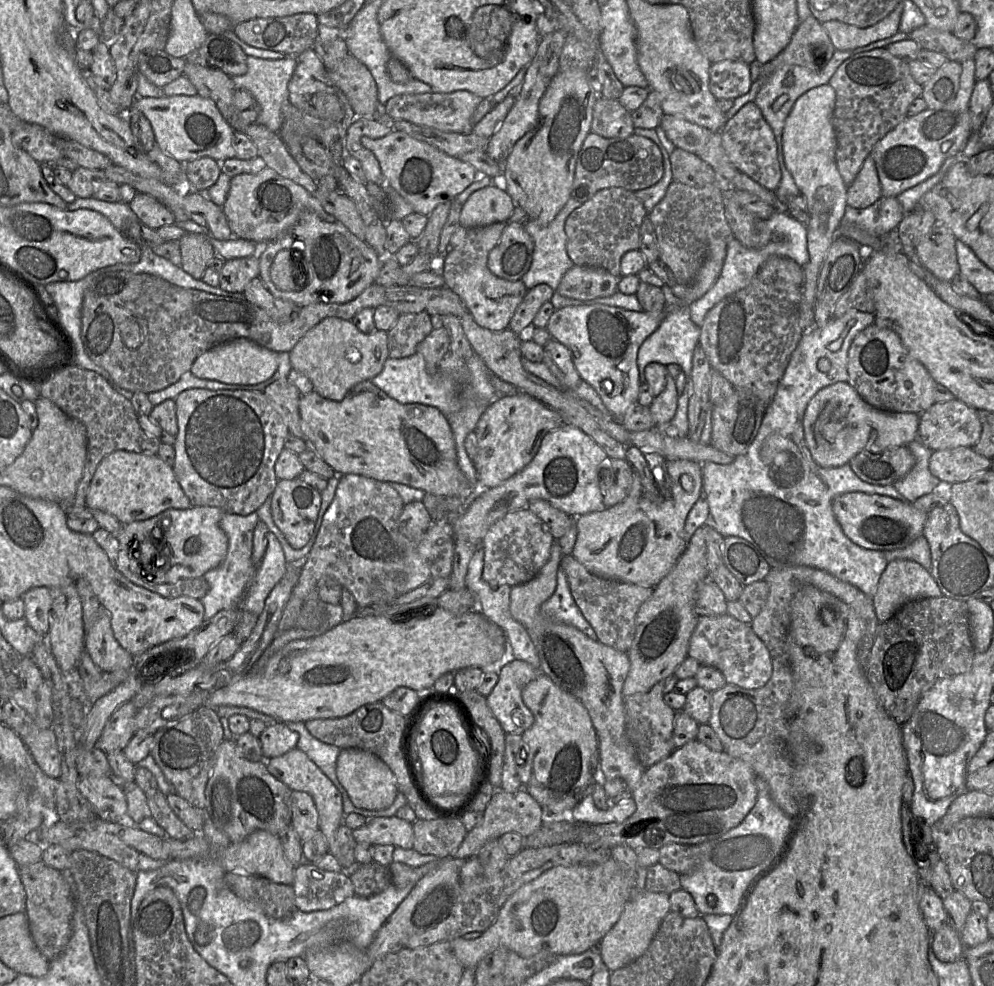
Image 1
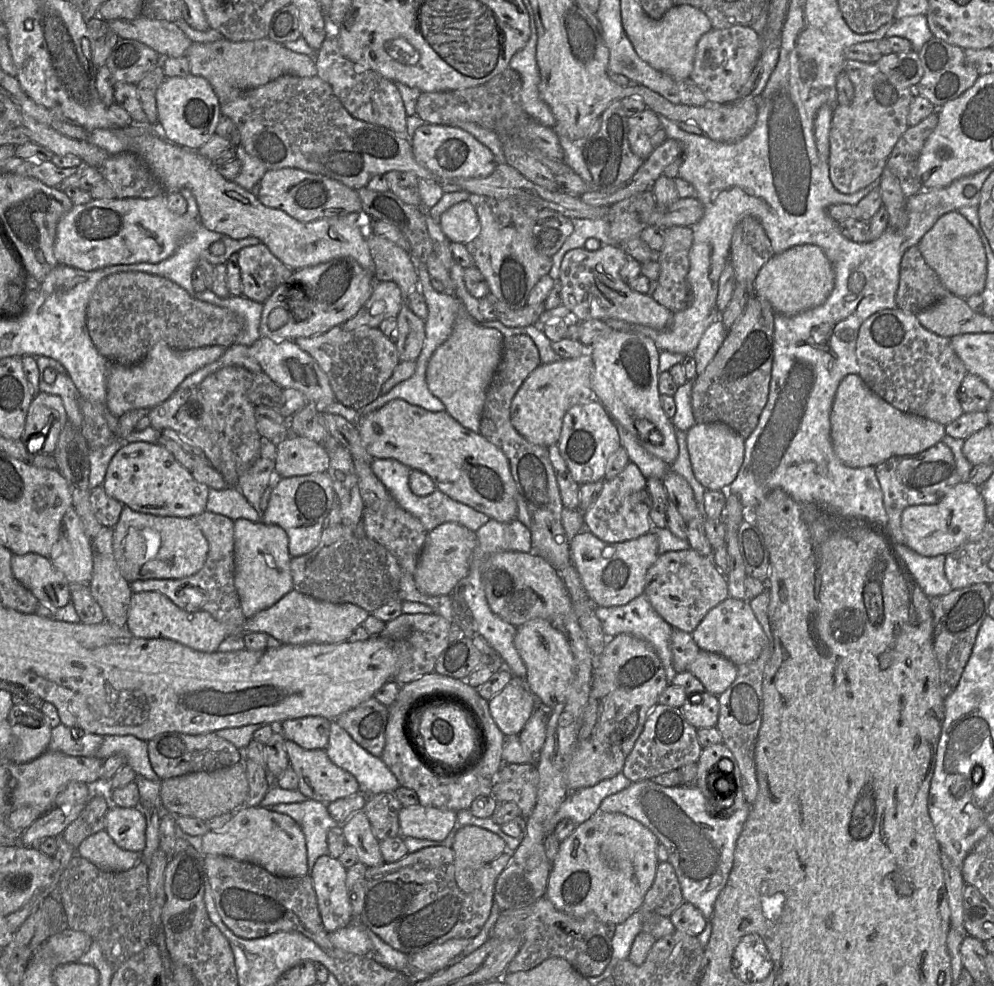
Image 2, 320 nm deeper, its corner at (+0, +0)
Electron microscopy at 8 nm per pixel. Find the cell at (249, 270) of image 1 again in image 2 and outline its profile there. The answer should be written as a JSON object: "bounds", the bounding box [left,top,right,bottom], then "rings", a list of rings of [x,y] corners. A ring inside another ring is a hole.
{"bounds":[238,242,293,303],"rings":[[[262,242],[242,248],[238,252],[238,262],[242,295],[259,303],[265,302],[293,273]]]}

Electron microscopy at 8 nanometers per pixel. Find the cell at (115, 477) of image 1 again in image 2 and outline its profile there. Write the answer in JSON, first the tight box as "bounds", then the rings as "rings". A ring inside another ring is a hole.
{"bounds":[102,443,210,517],"rings":[[[125,443],[111,458],[102,484],[106,493],[134,511],[158,516],[194,517],[206,511],[210,488],[196,481],[164,446]]]}

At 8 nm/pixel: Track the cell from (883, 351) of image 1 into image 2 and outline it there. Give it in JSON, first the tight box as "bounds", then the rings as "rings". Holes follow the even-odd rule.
{"bounds":[856,308,969,426],"rings":[[[895,308],[870,316],[859,329],[856,356],[858,376],[875,394],[901,412],[927,418],[943,426],[955,421],[964,413],[958,392],[963,379],[969,373],[954,352],[950,338],[940,337],[926,330],[916,315]]]}

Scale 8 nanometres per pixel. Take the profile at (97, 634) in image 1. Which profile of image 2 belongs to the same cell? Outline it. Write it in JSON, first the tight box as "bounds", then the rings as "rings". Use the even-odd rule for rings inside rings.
{"bounds":[90,526,132,626],"rings":[[[103,526],[92,539],[93,570],[90,591],[101,606],[106,621],[125,626],[132,590],[113,555],[113,528]]]}

